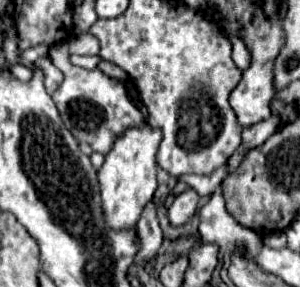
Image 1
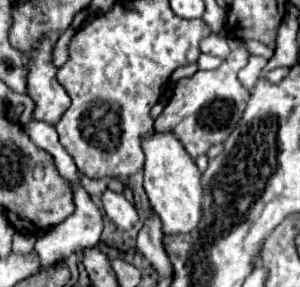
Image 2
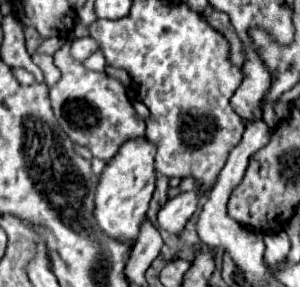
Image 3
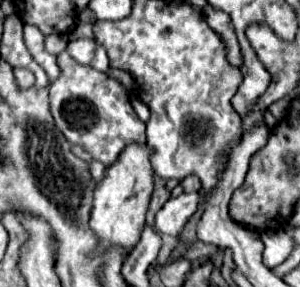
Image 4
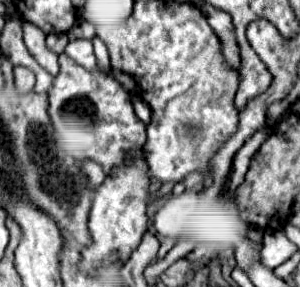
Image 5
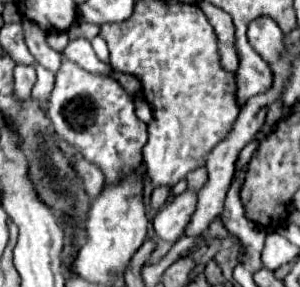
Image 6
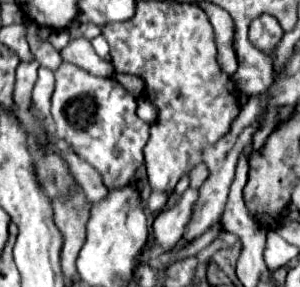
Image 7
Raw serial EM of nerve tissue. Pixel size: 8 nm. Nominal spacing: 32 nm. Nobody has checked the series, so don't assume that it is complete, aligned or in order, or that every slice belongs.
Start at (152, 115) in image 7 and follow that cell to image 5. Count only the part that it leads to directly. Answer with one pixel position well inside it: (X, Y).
(144, 113)

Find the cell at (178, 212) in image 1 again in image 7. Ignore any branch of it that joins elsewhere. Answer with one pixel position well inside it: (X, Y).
(168, 226)

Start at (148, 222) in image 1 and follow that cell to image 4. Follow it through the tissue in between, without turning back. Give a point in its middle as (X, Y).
(143, 256)

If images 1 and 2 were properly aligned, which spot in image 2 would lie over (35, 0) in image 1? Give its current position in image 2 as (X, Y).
(264, 0)

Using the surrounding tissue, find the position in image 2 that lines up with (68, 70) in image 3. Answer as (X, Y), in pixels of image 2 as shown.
(231, 70)

